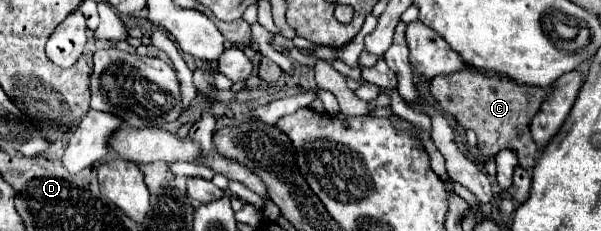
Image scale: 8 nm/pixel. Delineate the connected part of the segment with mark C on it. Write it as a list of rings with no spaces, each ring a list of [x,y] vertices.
[[[461,70],[449,76],[436,76],[430,82],[430,91],[445,114],[453,116],[465,130],[473,130],[475,134],[485,136],[487,156],[511,148],[517,150],[519,164],[525,170],[535,166],[537,144],[529,134],[529,124],[539,112],[541,104],[551,96],[553,86],[547,86],[547,90],[519,86],[513,82],[503,82],[499,78],[485,78],[471,70]]]

